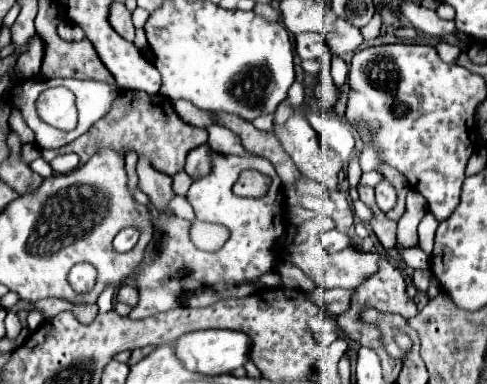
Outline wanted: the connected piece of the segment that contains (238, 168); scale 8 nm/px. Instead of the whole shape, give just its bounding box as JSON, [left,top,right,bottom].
[132,151,282,317]

